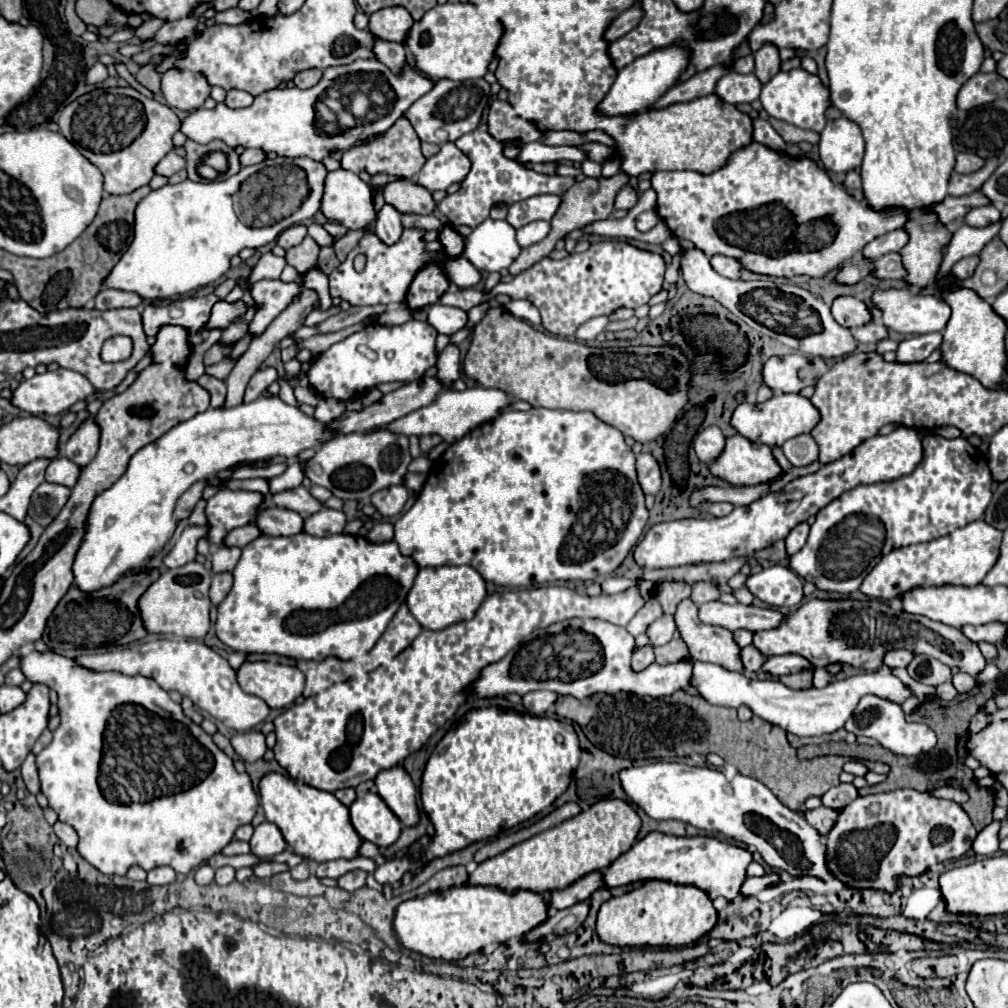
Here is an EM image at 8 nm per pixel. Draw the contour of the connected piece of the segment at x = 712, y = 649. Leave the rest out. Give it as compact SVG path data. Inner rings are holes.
M682 600L674 618L692 658L718 664L732 672L744 672L740 646L736 644L732 632L726 628L702 624L698 620L696 604L692 600Z

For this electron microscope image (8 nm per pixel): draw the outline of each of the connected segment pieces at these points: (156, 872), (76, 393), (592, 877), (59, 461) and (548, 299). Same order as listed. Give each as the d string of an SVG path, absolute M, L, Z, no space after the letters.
M160 866L160 868L154 868L154 870L148 872L146 882L148 882L148 884L162 886L162 884L170 884L170 882L174 882L174 878L176 878L176 872L174 872L170 866Z
M58 368L56 372L44 372L44 374L36 374L30 380L22 380L20 386L12 392L12 406L32 414L32 416L54 416L54 414L62 414L66 412L70 406L74 406L78 400L86 400L90 394L94 392L94 386L88 382L88 378L84 378L80 374L80 382L78 382L78 374L72 370L64 370Z
M590 872L586 876L582 876L580 880L576 880L574 884L562 888L562 890L552 890L550 896L548 896L548 906L552 908L568 908L568 906L574 906L582 900L588 900L588 896L598 890L602 886L602 872Z
M56 458L46 468L46 480L72 488L78 482L80 472L82 472L82 468L76 462L72 462L68 458Z
M594 242L582 254L568 254L562 260L544 258L526 272L514 276L512 282L498 282L488 294L484 290L466 288L450 290L440 302L470 310L492 300L498 294L508 294L510 298L530 300L542 314L542 326L556 336L572 338L576 328L594 316L608 316L616 308L638 308L646 304L664 282L664 260L662 256L646 250L638 250L626 242Z

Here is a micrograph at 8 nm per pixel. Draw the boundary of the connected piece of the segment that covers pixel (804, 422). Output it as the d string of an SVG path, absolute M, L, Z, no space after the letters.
M778 394L766 400L764 404L740 404L734 410L732 426L752 442L768 444L768 446L782 446L786 440L812 432L812 428L820 422L820 412L814 404L800 396L800 394Z

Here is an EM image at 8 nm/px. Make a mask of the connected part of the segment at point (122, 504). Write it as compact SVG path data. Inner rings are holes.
M260 396L234 408L208 408L180 422L160 440L136 452L126 474L104 492L104 496L94 500L88 536L84 536L84 544L72 566L74 584L84 588L84 592L94 592L156 556L176 530L174 508L178 498L194 482L216 476L220 470L232 468L244 460L252 462L272 456L290 458L334 436L336 434L328 432L326 424L284 404L280 396Z

